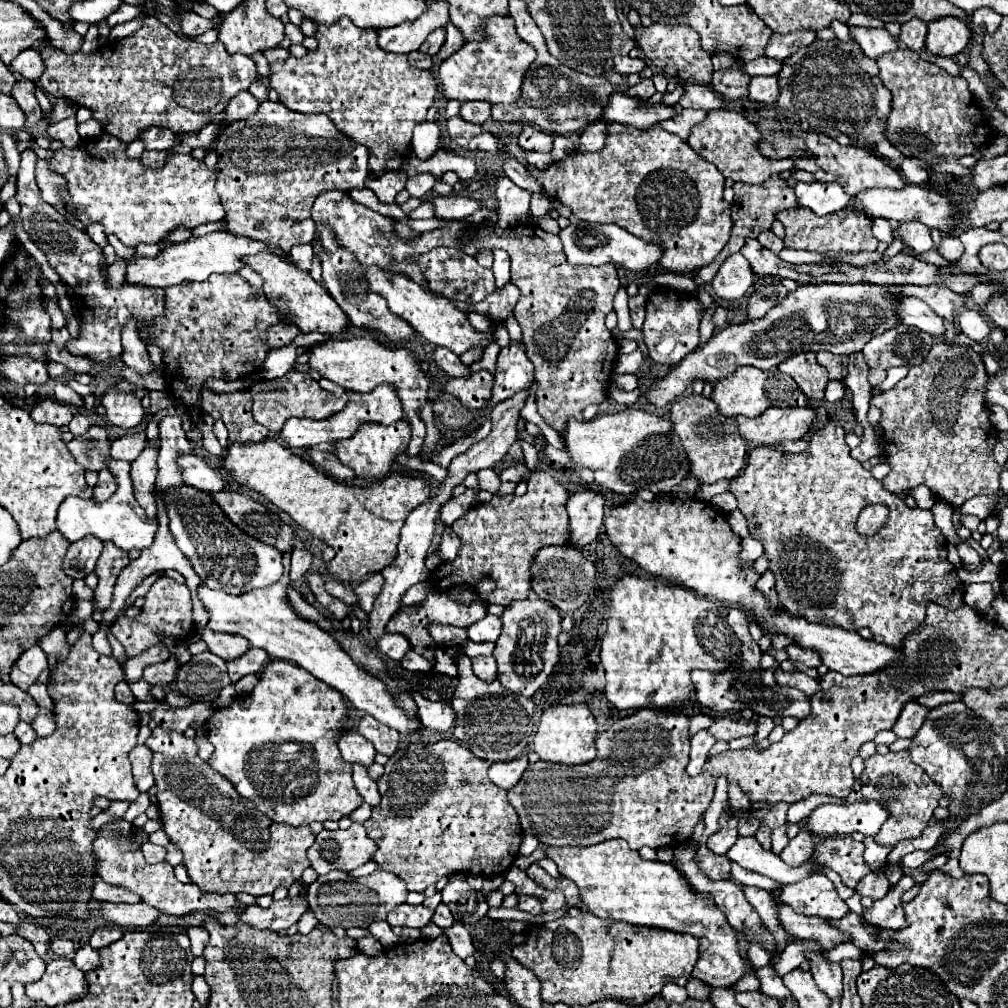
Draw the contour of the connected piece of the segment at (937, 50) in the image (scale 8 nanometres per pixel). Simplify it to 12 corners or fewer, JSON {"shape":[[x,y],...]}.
{"shape":[[960,18],[928,24],[926,50],[956,56],[972,30]]}

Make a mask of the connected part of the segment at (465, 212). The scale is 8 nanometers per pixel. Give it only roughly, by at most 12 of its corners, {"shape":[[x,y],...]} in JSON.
{"shape":[[436,196],[434,216],[462,220],[482,208],[480,200]]}

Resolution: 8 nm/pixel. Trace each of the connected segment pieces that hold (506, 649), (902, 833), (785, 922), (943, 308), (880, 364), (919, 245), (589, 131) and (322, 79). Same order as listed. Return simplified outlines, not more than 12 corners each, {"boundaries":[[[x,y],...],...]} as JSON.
{"boundaries":[[[506,606],[498,680],[530,698],[560,660],[560,612]],[[908,750],[874,754],[864,800],[890,812],[882,846],[920,836],[942,788]],[[778,904],[780,922],[794,938],[824,950],[852,942],[824,918],[808,918]],[[904,286],[938,316],[954,322],[964,296],[946,286]],[[912,326],[874,336],[864,346],[868,368],[914,366],[932,336]],[[922,222],[900,224],[898,236],[916,252],[934,246]],[[606,122],[586,126],[574,144],[580,152],[602,150]],[[316,24],[318,48],[270,62],[294,112],[326,114],[370,152],[410,150],[438,94],[378,30]]]}

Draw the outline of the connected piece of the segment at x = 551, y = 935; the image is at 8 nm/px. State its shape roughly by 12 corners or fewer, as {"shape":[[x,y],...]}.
{"shape":[[568,908],[512,956],[544,1002],[650,1002],[698,938]]}

